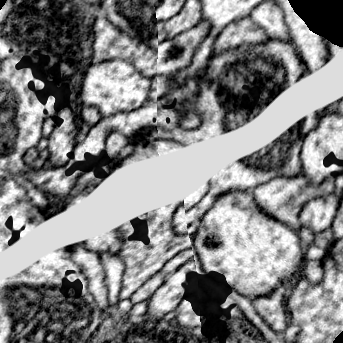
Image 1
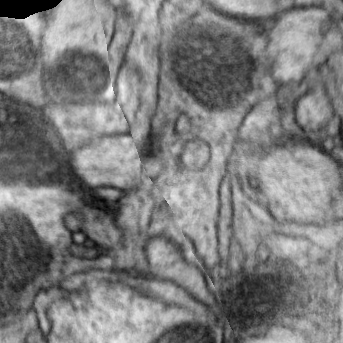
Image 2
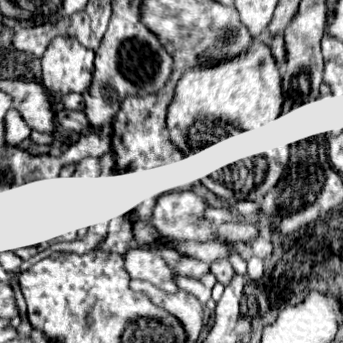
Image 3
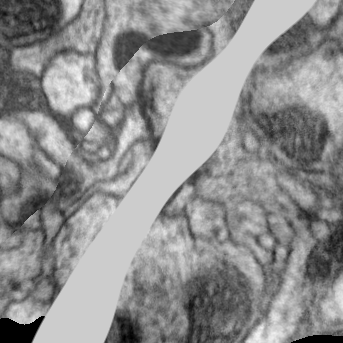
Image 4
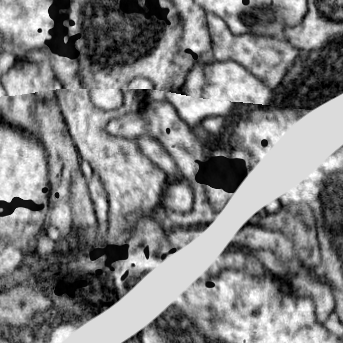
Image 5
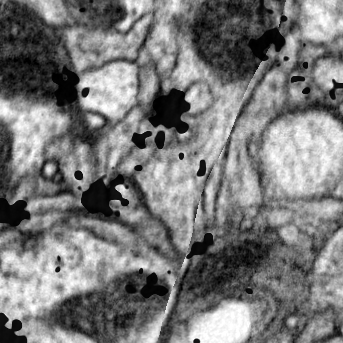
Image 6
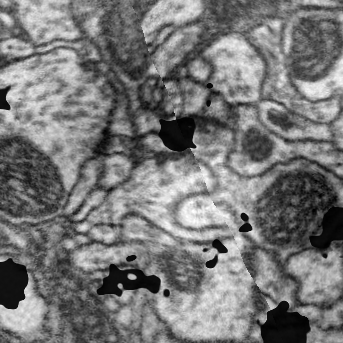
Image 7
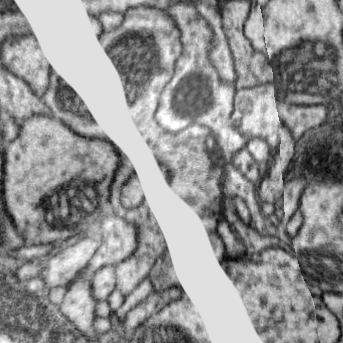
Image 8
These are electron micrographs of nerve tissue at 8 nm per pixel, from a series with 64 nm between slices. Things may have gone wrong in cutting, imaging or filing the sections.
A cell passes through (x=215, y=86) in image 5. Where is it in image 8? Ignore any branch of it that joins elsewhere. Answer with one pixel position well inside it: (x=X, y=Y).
(x=259, y=112)

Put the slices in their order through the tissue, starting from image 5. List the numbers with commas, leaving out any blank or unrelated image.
5, 6, 2, 1, 7, 8, 4, 3

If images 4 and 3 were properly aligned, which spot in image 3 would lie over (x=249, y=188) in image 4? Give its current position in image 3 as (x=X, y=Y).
(x=189, y=226)

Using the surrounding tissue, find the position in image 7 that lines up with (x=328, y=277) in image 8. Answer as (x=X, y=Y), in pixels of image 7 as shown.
(x=118, y=48)

